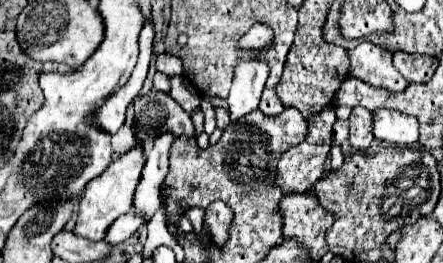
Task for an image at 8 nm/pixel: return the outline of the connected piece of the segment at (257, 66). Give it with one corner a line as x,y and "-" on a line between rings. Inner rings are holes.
252,60
236,66
234,82
228,96
228,110
232,120
238,120
244,114
258,108
266,78
268,78
268,66
264,62

